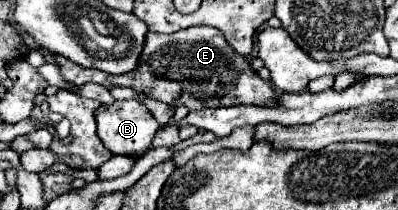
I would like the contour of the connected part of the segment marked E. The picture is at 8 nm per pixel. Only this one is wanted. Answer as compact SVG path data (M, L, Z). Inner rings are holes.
M189 27L177 33L147 33L145 47L141 51L141 63L137 69L125 75L109 75L97 69L85 69L63 55L53 55L63 79L85 85L99 83L103 87L131 87L147 97L163 101L171 107L187 107L189 111L207 107L229 107L229 105L261 105L275 107L277 95L267 81L263 81L249 65L249 61L237 55L225 41L221 31L213 27Z

